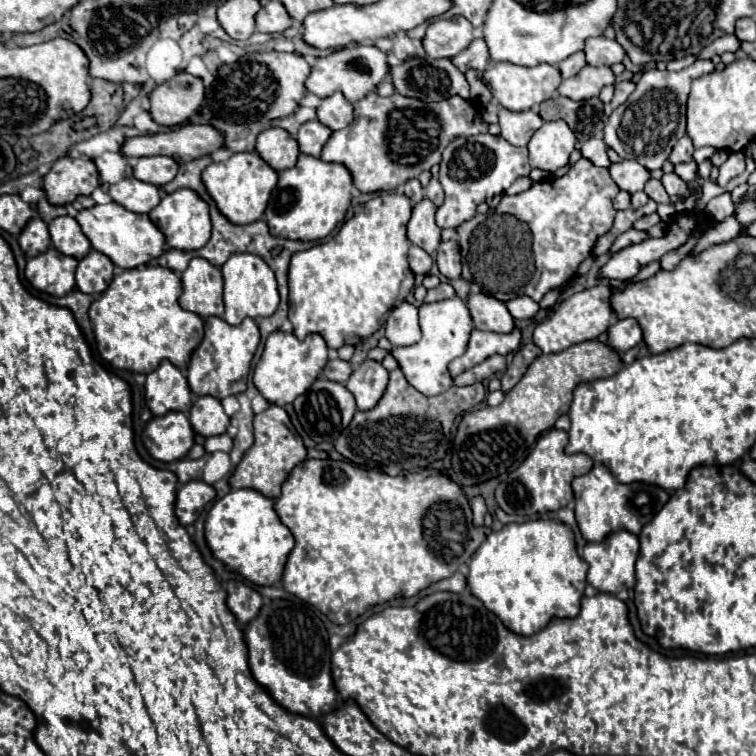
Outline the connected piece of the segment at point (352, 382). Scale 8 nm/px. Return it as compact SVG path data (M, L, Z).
M366 359L348 379L346 387L356 397L358 409L368 411L376 407L380 397L384 395L384 389L388 385L388 371L378 361Z

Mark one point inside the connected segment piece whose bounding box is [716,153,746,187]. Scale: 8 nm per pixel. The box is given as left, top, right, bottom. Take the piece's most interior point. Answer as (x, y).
(734, 166)

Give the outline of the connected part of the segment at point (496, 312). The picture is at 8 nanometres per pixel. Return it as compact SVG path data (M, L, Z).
M468 293L466 305L474 319L476 329L480 331L494 331L494 333L508 333L514 327L514 319L508 313L506 305L486 293Z

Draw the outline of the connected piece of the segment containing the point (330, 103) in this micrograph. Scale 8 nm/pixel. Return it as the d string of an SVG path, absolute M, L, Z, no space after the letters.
M334 93L332 97L326 97L318 107L318 121L332 131L348 127L354 121L354 107L342 93Z

